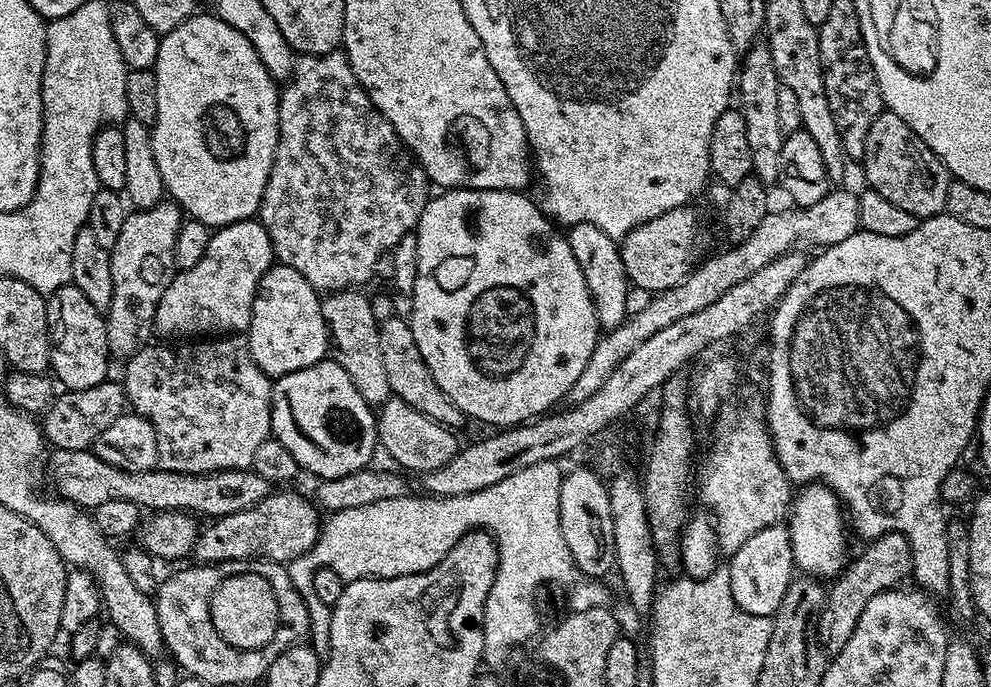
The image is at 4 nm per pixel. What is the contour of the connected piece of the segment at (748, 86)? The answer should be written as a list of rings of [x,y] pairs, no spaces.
[[[765,43],[753,45],[743,55],[736,86],[738,100],[741,100],[740,109],[746,118],[746,139],[749,141],[752,173],[766,186],[775,185],[780,177],[781,148],[785,137],[778,115],[778,90],[782,85]]]

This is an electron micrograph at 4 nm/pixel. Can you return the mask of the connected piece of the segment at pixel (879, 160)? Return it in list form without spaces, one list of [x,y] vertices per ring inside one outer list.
[[[883,111],[878,118],[874,118],[874,126],[870,126],[870,134],[866,134],[866,150],[862,161],[864,176],[867,187],[873,188],[882,198],[887,198],[889,202],[895,202],[901,210],[910,210],[917,218],[927,218],[929,216],[939,216],[944,212],[946,206],[946,190],[950,183],[950,173],[948,167],[937,158],[934,150],[898,118],[898,114],[890,111]]]

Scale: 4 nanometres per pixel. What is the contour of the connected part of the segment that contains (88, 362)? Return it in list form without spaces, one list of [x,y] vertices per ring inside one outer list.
[[[67,284],[58,290],[54,290],[47,297],[46,303],[48,306],[48,341],[52,347],[50,350],[50,358],[52,359],[50,368],[54,373],[55,379],[59,383],[61,380],[65,389],[74,392],[81,392],[90,386],[98,386],[103,380],[109,379],[108,325],[101,309],[90,306],[90,301],[87,300],[86,294],[82,294],[82,290],[78,290],[73,284]]]

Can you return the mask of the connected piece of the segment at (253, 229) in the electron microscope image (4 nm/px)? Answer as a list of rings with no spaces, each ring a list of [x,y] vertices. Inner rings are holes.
[[[259,219],[239,220],[227,224],[224,228],[215,229],[210,238],[210,246],[206,246],[206,254],[198,261],[198,266],[190,266],[190,270],[177,272],[172,277],[166,294],[158,302],[156,311],[155,331],[161,337],[180,336],[176,338],[200,338],[205,334],[244,334],[247,333],[252,317],[252,303],[256,297],[256,289],[266,270],[274,263],[274,253],[270,234],[265,230]]]

